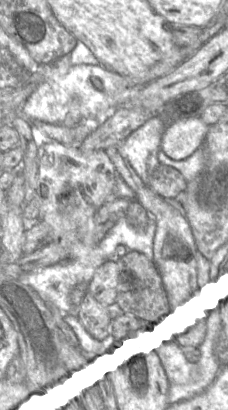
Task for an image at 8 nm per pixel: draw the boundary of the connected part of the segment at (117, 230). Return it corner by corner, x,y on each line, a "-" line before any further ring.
151,215
149,224
144,229
134,228
129,223
127,216
124,216
117,221
98,246
105,254
105,259
111,261
118,261
116,255
118,246
125,246
130,251
137,251
153,261
155,234
156,221

